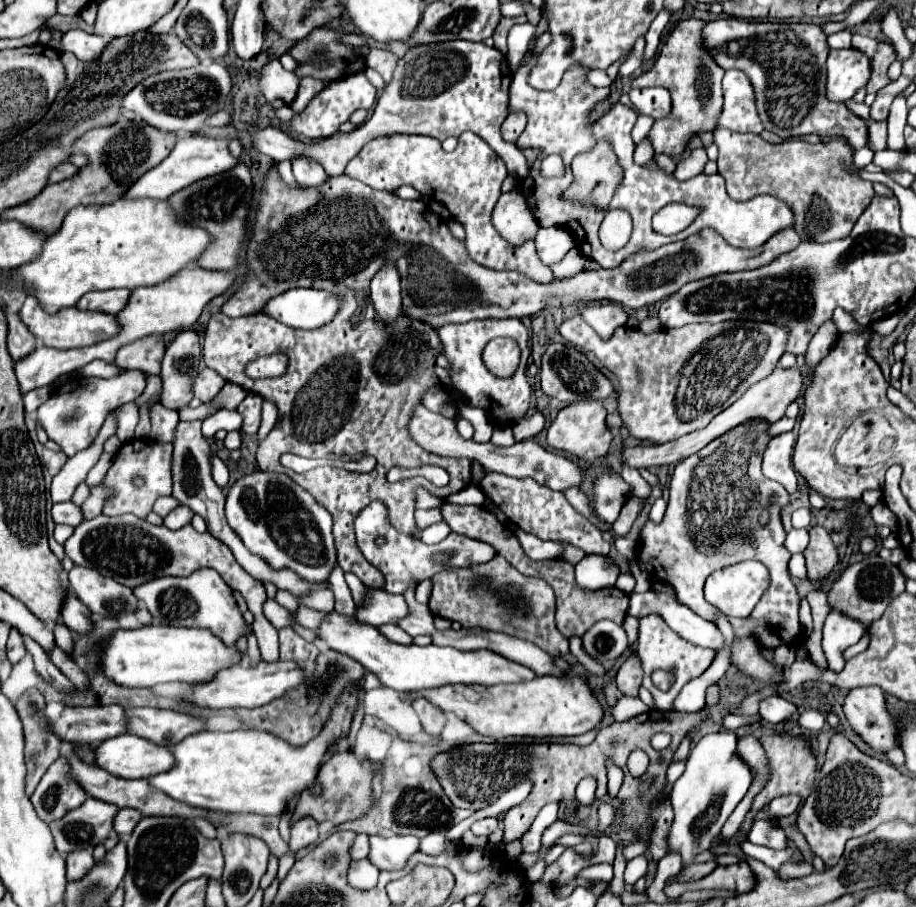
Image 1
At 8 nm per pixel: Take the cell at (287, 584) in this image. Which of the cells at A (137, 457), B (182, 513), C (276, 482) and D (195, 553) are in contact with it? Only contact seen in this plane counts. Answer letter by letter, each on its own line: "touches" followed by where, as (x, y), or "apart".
A: touches (170, 469)
B: touches (189, 507)
C: touches (258, 554)
D: touches (234, 556)

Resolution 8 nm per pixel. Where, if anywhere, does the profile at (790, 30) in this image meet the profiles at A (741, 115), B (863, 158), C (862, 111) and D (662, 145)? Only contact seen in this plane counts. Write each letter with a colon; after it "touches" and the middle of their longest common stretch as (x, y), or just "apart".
A: touches (752, 91)
B: touches (860, 147)
C: touches (853, 112)
D: touches (707, 51)

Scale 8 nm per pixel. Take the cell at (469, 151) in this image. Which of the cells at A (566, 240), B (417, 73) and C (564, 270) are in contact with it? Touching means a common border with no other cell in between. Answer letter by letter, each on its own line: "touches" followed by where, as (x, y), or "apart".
A: touches (538, 256)
B: touches (391, 134)
C: touches (552, 272)

